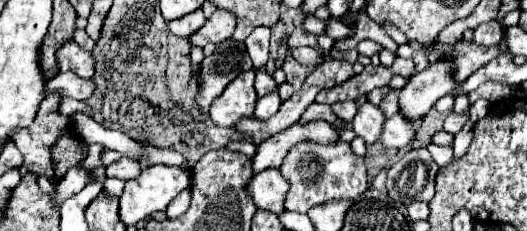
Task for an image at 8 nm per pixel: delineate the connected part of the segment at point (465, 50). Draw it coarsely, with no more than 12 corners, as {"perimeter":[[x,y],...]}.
{"perimeter":[[505,35],[497,47],[457,41],[437,45],[455,61],[455,79],[463,83],[497,55],[507,53]]}

